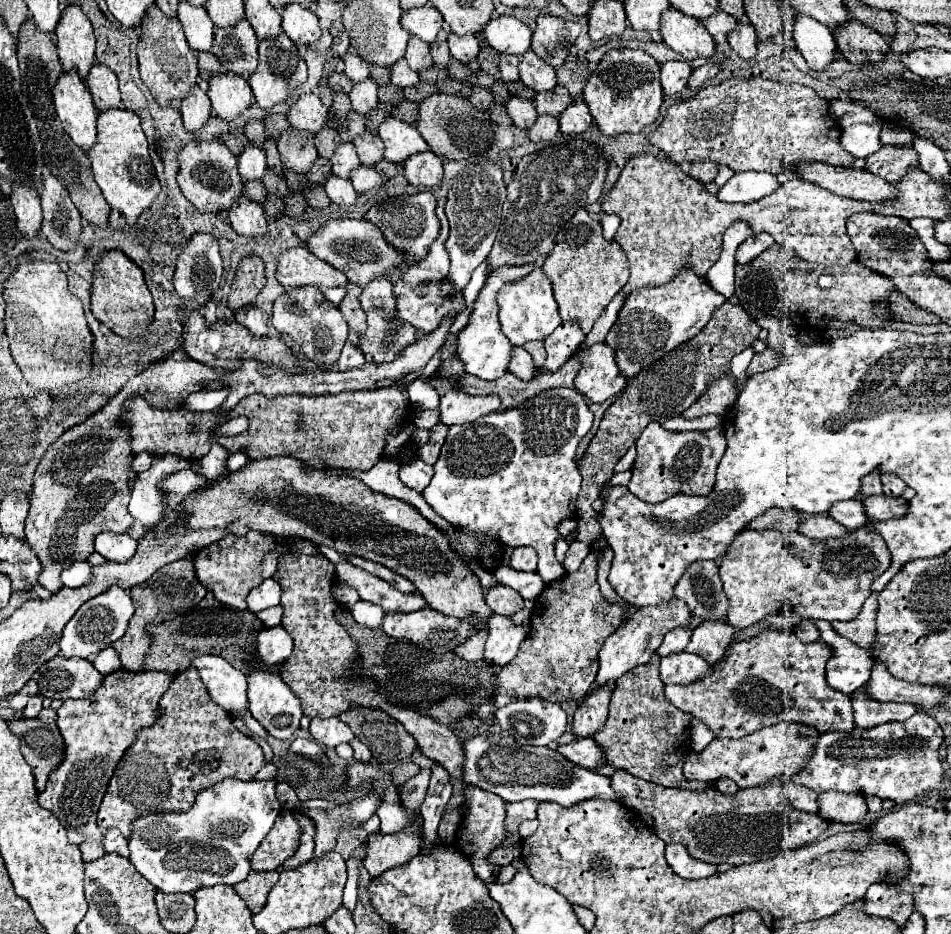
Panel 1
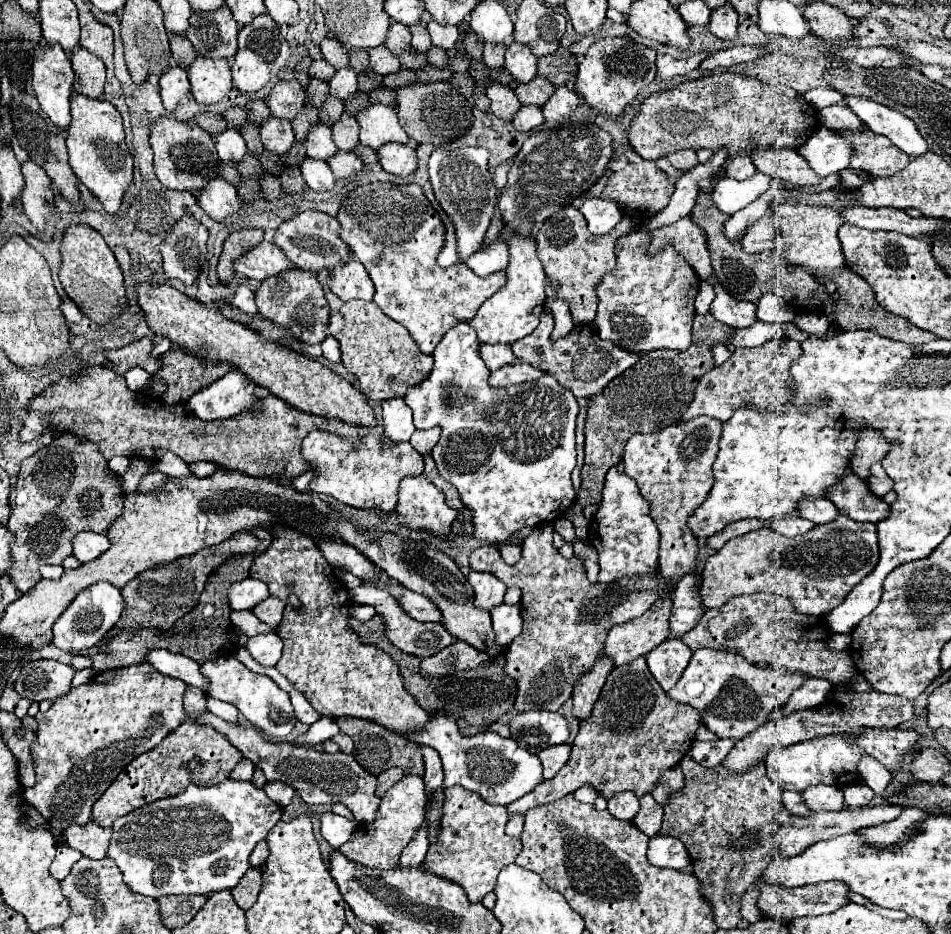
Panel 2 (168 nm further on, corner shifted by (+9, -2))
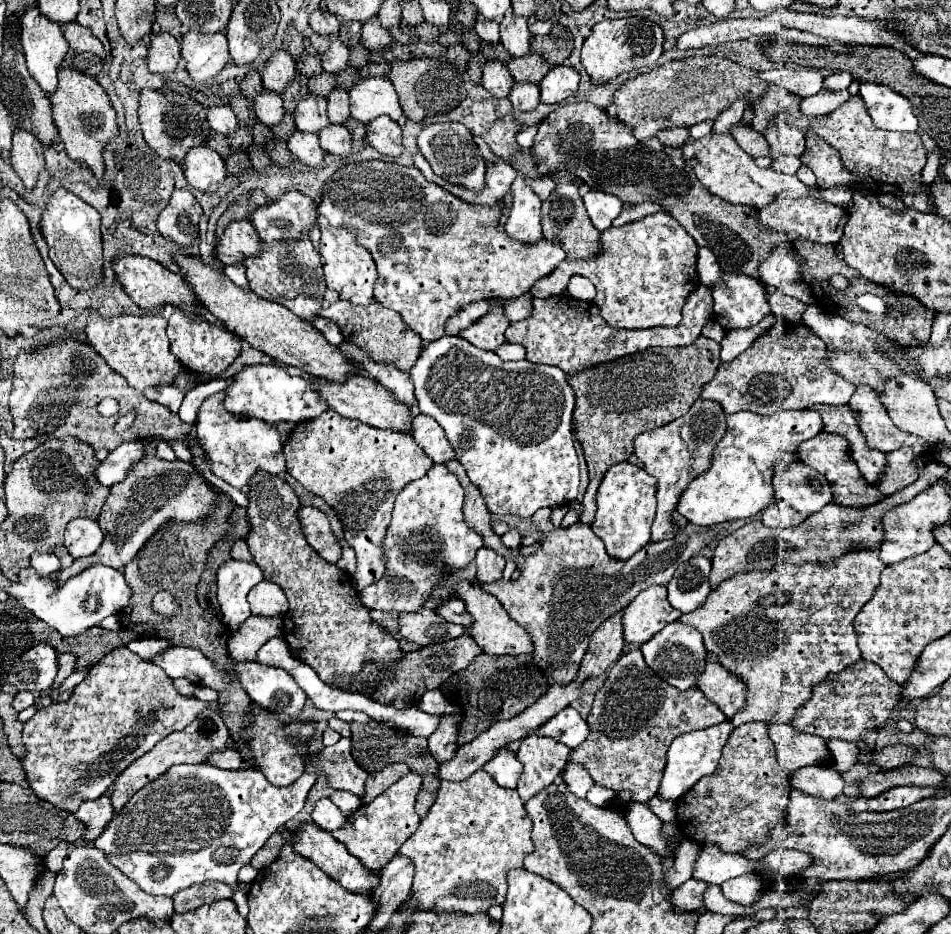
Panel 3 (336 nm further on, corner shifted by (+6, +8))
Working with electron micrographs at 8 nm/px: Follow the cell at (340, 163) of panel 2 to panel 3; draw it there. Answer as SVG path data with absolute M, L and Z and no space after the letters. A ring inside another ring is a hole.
M341 124L325 126L319 132L319 142L321 142L321 148L331 154L343 156L343 154L349 154L349 150L351 150L351 134Z

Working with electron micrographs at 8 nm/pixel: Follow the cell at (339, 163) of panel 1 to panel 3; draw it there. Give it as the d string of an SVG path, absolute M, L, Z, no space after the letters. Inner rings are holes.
M309 92L305 98L301 98L293 112L297 130L313 132L313 134L321 132L321 128L325 128L325 124L329 124L325 106L327 106L327 100L317 94Z

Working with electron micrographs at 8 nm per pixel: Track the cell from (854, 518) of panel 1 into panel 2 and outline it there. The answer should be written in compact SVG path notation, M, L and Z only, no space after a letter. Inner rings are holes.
M808 498L806 502L802 502L800 516L816 524L828 524L838 518L838 508L834 508L828 498Z

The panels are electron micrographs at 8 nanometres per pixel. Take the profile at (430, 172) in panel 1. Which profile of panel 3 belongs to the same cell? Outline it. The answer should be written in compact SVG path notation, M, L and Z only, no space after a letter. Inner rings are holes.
M377 116L367 124L365 140L387 156L399 156L403 152L401 144L401 128L399 124L389 116Z

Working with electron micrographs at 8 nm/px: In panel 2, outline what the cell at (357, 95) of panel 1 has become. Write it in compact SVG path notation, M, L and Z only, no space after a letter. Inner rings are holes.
M342 68L330 80L330 94L338 100L348 100L358 92L358 76L352 68Z

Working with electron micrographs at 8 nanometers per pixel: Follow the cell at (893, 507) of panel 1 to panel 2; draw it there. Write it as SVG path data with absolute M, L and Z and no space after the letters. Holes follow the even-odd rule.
M848 474L846 478L842 478L842 482L830 488L828 498L834 502L840 514L852 518L854 522L876 524L890 516L890 504L874 496L868 490L868 484L854 474Z

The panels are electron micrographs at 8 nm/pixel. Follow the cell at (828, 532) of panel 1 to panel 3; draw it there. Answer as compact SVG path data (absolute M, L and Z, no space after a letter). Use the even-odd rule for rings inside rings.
M777 502L769 504L765 512L761 512L761 522L769 528L791 528L801 524L801 518L803 514L795 512L787 504L777 504Z

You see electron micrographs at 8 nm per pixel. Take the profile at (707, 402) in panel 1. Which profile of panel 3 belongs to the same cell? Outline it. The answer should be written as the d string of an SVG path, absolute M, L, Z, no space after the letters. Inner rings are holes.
M779 320L779 324L759 336L755 344L731 364L721 364L715 378L703 388L701 398L719 402L725 414L749 410L763 416L779 410L803 410L811 404L847 404L855 386L827 366L825 348L825 342L819 336L813 336L813 332L803 324ZM757 378L759 390L751 392L749 384Z

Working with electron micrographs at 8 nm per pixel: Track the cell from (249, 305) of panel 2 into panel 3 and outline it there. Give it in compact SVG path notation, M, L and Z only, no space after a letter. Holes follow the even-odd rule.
M241 262L225 266L225 274L231 278L233 284L237 284L239 288L247 288L247 280L245 280L245 266Z

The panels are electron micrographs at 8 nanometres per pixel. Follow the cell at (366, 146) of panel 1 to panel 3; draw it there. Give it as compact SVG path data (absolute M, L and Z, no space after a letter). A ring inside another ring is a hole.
M333 88L327 96L327 116L333 124L343 124L349 114L349 96L341 88Z

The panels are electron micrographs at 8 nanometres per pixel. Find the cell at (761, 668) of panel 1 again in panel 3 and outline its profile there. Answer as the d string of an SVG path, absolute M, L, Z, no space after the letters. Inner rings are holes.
M711 656L707 660L707 670L697 680L697 688L701 688L703 694L713 700L727 718L733 718L733 714L743 708L745 684L741 684L737 676L725 672L721 664L711 662Z

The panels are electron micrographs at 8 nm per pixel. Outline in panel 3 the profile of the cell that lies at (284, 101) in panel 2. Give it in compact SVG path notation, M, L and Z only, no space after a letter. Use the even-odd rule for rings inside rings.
M275 50L261 70L263 86L271 92L283 92L295 76L295 60L287 50Z

